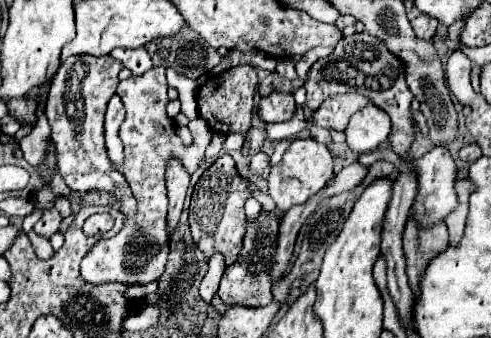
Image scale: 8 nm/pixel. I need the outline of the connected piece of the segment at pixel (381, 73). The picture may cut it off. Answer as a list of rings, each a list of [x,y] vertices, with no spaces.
[[[359,32],[353,36],[345,36],[339,40],[337,48],[325,56],[319,58],[311,68],[305,78],[305,90],[307,90],[307,106],[311,110],[317,110],[321,102],[327,96],[333,94],[345,94],[345,92],[357,92],[363,96],[369,96],[375,106],[385,110],[393,122],[393,132],[389,136],[391,148],[397,154],[405,154],[411,140],[413,140],[413,130],[411,130],[411,100],[413,94],[407,88],[405,82],[405,64],[395,56],[379,38]]]

